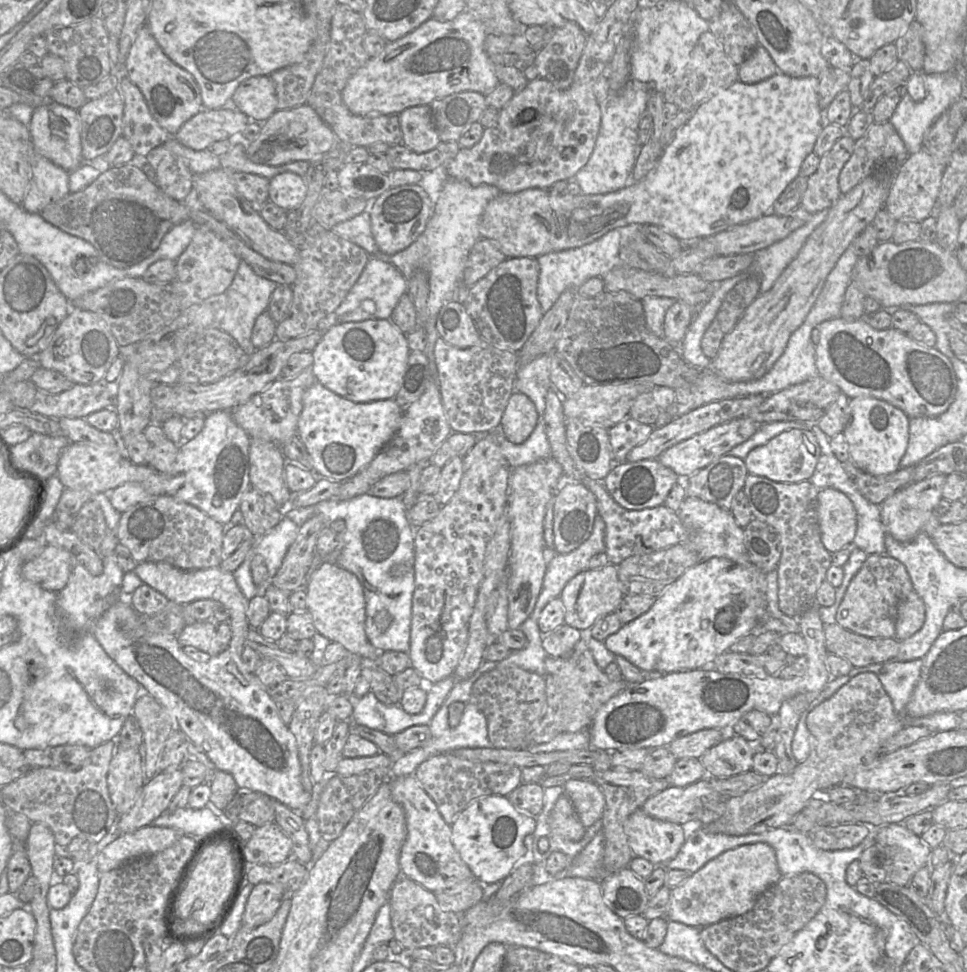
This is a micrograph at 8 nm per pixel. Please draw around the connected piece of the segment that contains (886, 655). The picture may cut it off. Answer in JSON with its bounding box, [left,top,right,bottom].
[824,625,900,667]

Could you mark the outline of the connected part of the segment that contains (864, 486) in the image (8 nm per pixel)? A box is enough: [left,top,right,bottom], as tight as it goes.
[852,467,914,505]

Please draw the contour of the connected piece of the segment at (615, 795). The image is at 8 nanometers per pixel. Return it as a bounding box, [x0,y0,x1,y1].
[591,768,669,874]

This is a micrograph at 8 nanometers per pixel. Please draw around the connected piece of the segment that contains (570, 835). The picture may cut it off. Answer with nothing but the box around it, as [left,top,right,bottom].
[548,793,586,842]

